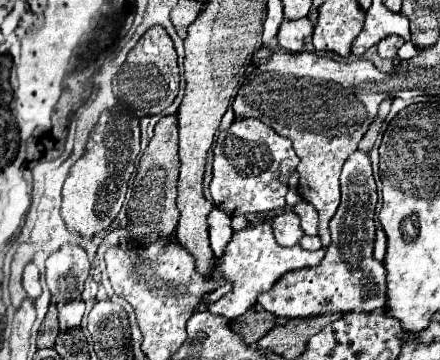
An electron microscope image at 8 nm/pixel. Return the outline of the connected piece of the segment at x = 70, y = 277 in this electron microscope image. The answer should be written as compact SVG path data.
M75 242L63 244L47 258L45 266L47 266L45 280L57 306L81 298L83 284L85 278L89 276L91 264L87 260L87 252L79 244Z

